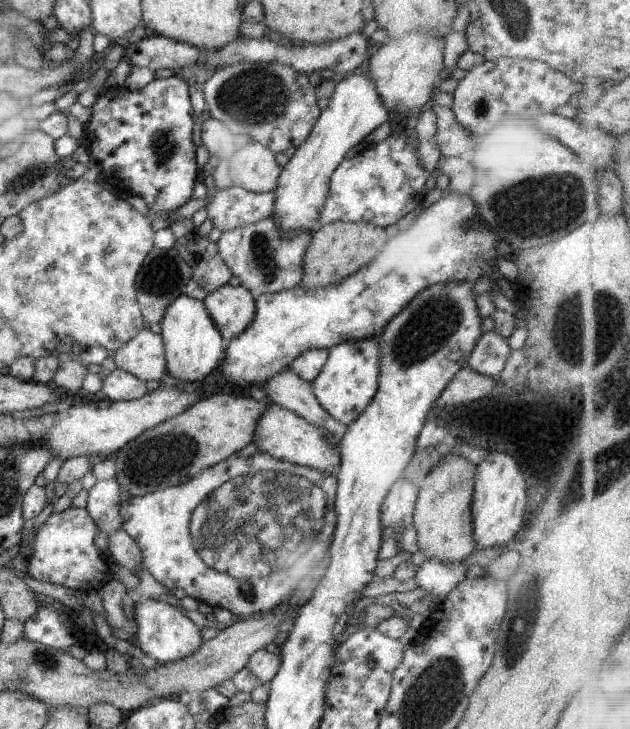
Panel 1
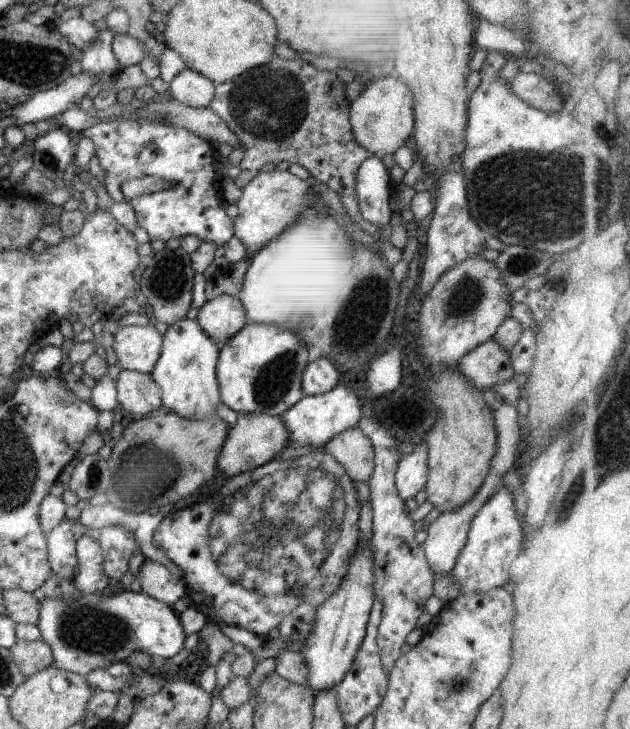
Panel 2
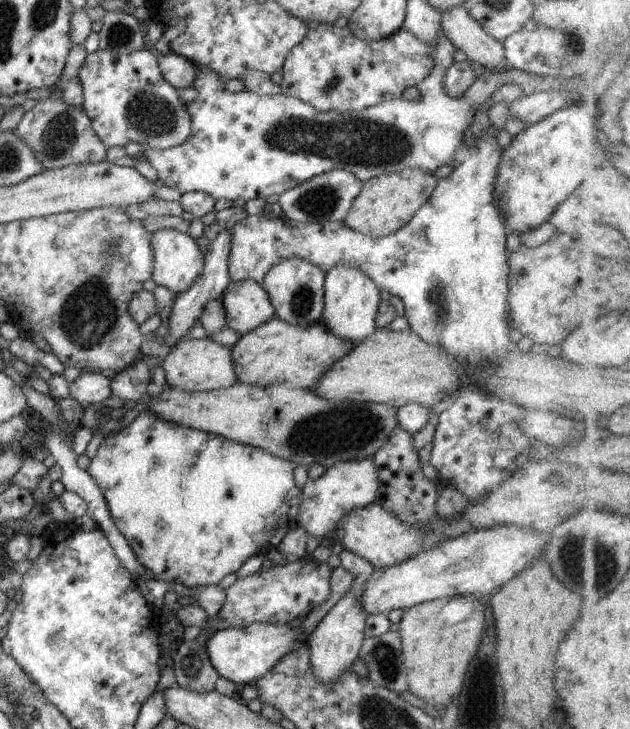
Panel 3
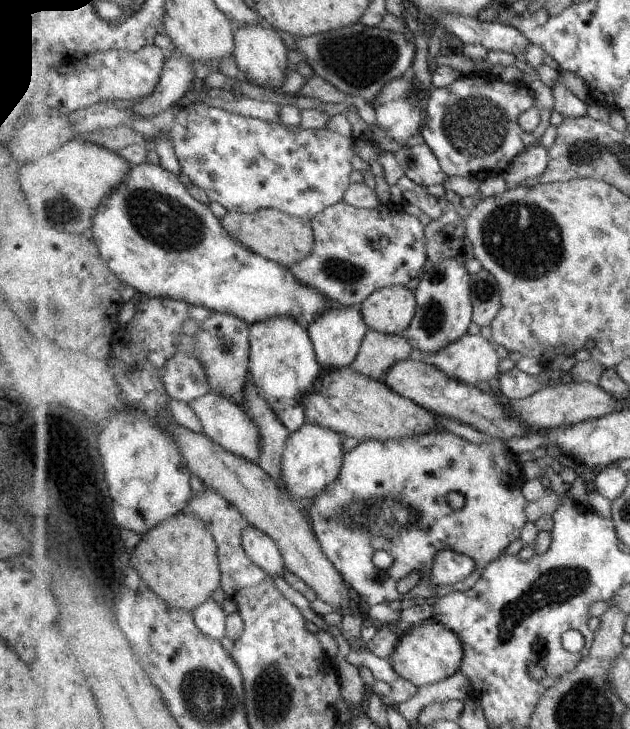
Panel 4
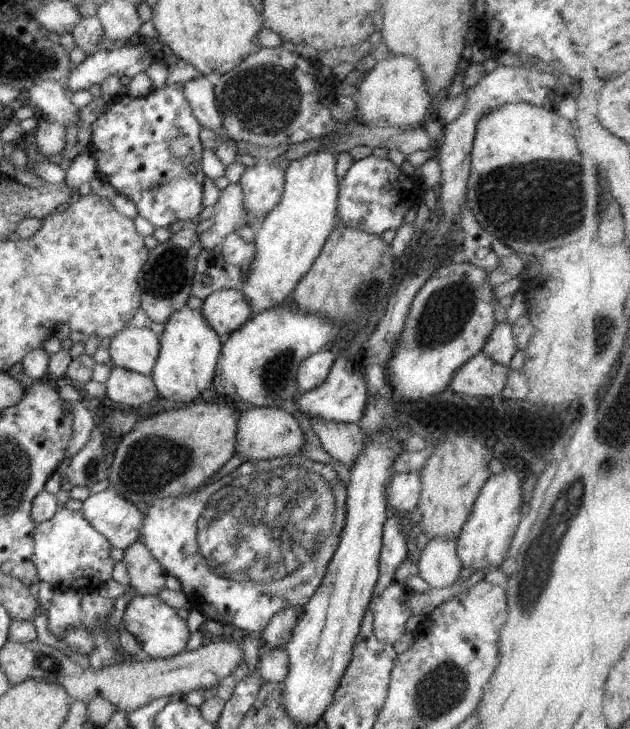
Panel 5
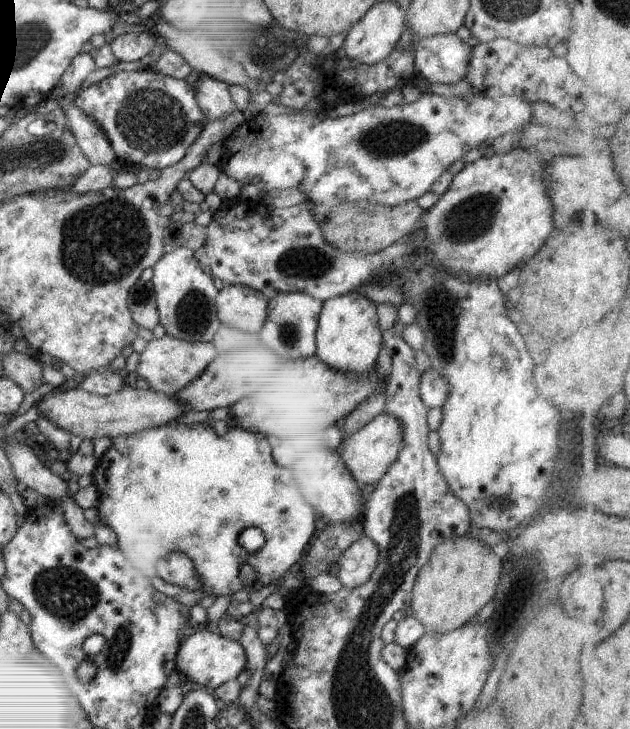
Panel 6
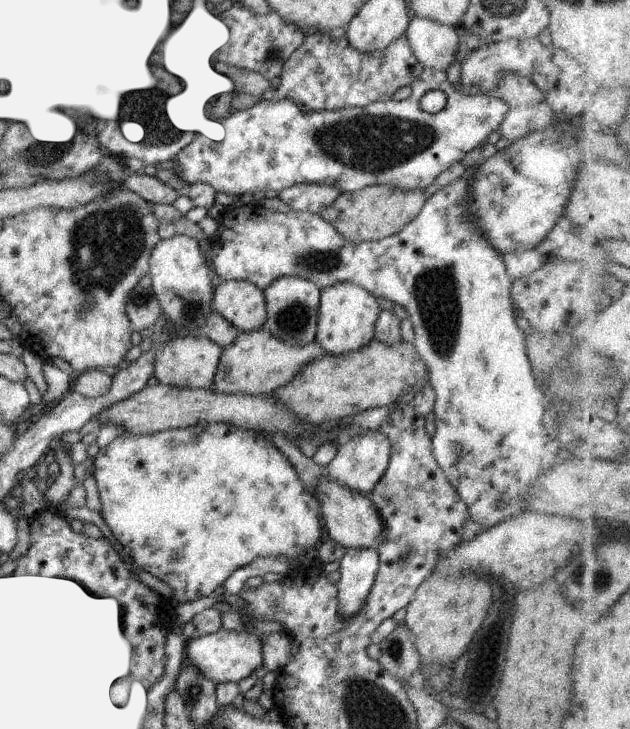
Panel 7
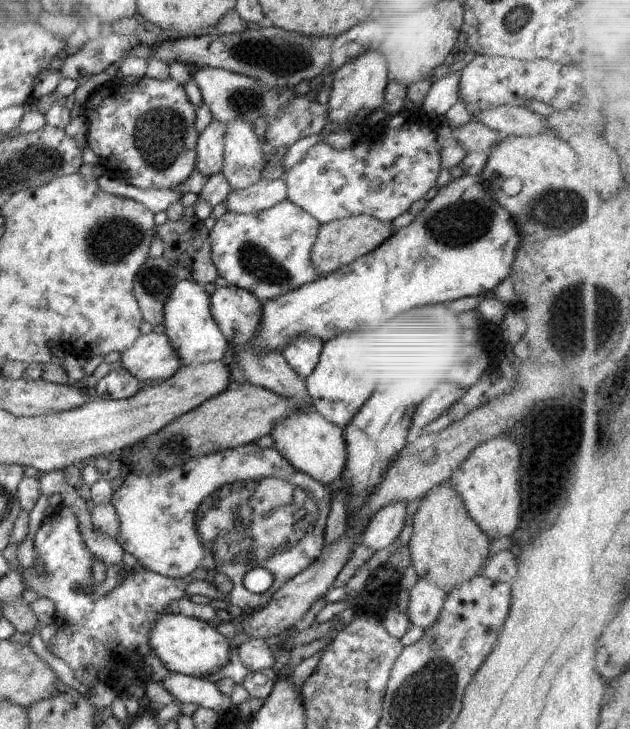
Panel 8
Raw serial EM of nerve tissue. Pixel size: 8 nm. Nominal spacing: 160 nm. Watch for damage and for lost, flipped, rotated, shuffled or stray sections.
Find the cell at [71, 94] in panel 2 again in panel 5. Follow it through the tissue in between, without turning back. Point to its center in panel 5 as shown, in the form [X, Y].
[130, 62]

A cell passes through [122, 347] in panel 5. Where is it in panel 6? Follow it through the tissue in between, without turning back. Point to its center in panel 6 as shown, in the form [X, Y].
[168, 364]

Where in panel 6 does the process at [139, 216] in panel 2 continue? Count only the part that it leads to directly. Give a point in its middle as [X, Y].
[149, 120]

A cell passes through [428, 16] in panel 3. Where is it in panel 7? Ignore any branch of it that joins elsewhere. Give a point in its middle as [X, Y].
[434, 46]

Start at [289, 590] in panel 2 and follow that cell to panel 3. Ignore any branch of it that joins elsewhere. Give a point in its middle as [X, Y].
[193, 506]

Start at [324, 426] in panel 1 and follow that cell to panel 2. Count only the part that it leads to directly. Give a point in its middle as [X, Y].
[351, 449]

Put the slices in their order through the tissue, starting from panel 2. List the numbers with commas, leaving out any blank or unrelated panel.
2, 5, 1, 8, 4, 6, 7, 3

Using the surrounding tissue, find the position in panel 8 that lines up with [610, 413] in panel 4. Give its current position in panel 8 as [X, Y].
[19, 413]

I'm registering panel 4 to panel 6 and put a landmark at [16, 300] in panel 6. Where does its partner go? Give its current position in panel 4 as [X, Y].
[613, 300]

